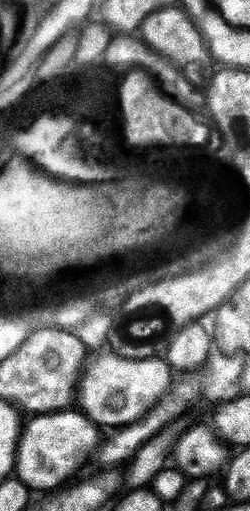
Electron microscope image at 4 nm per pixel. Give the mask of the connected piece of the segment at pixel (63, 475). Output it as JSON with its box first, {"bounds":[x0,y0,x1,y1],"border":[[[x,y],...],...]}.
{"bounds":[16,408,98,492],"border":[[[73,408],[61,410],[57,414],[38,414],[30,417],[24,423],[21,440],[17,443],[16,477],[33,492],[60,491],[66,485],[64,482],[80,468],[89,453],[98,449],[97,433],[97,423],[92,422],[85,413]]]}

